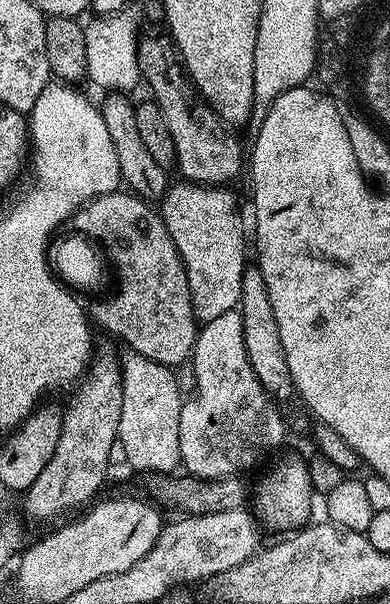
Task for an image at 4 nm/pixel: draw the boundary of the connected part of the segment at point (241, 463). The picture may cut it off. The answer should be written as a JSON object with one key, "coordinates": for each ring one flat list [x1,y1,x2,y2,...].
{"coordinates":[[233,309,218,316,215,320,204,323,197,331,197,338,191,355,191,367,193,366,193,398,186,397,182,401,182,416,179,417,179,452,181,453,181,463,186,475,208,480,210,478,231,478,244,475,244,470,249,470,260,458,265,458,281,441,285,438,285,418,280,414,278,403,269,397,269,393,259,384,259,376,255,376,255,368,251,368,251,360,247,360,247,348,243,344,243,320,240,309]]}

